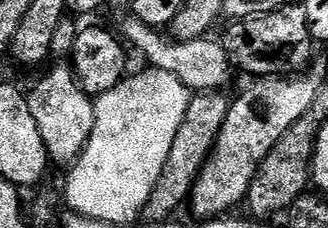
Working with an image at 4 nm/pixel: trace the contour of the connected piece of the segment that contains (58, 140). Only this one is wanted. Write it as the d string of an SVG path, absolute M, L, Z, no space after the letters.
M72 66L51 68L34 85L33 92L31 90L28 92L27 98L31 117L35 117L35 125L39 125L39 137L43 137L43 145L47 149L50 160L54 164L72 164L87 145L95 125L94 100L81 90Z

